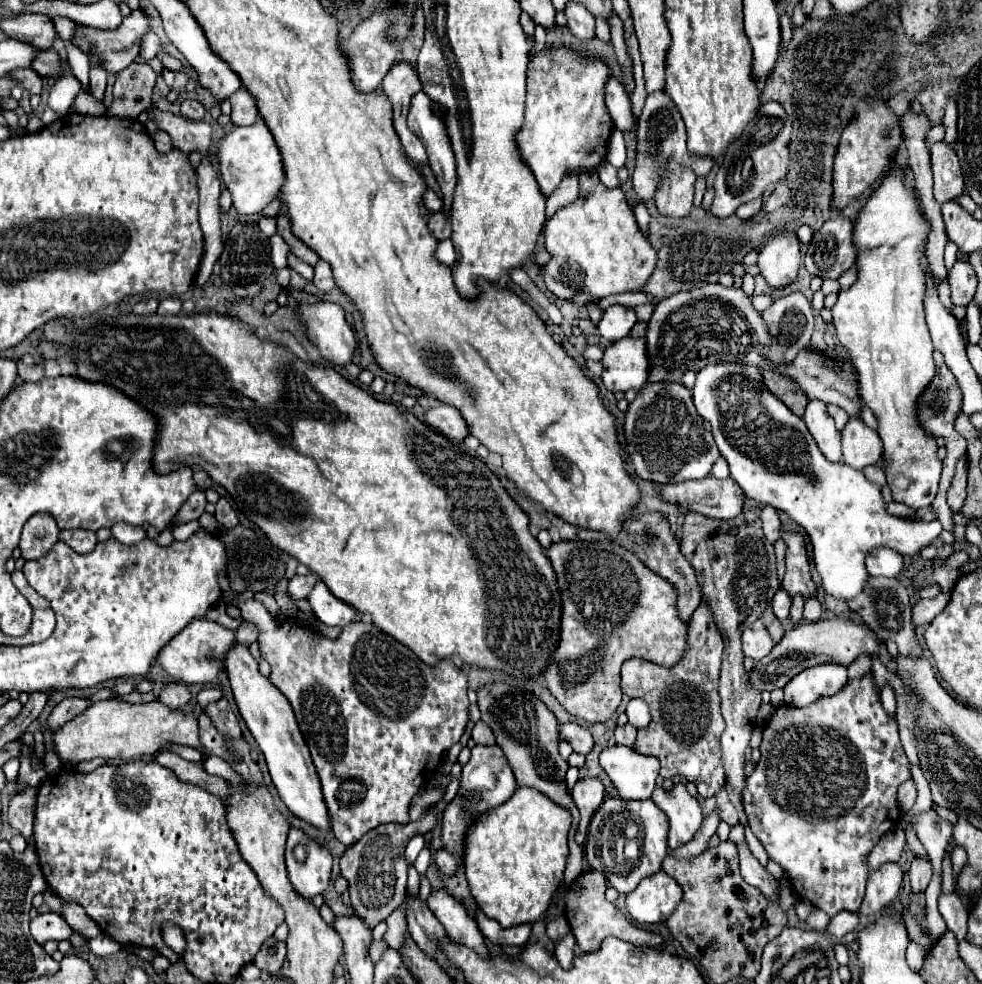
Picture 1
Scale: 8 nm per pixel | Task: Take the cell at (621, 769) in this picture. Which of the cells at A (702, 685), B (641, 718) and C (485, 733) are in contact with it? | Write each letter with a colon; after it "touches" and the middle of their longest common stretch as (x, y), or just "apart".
A: touches (649, 755)
B: apart
C: apart

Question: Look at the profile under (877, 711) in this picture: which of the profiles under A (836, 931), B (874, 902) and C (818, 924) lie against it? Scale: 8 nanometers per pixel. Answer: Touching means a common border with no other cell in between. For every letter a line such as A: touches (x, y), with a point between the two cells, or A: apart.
A: touches (844, 909)
B: touches (864, 892)
C: touches (822, 911)

